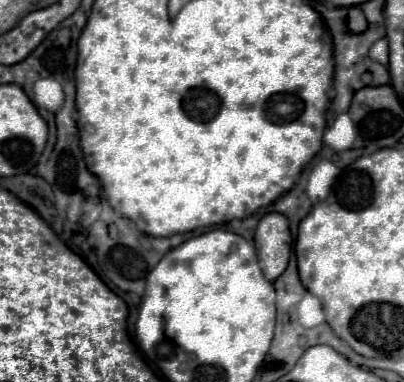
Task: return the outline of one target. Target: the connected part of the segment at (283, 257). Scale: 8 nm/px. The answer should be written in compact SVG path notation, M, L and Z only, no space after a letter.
M267 213L255 231L255 249L267 281L275 281L287 267L291 255L289 221L281 213Z

